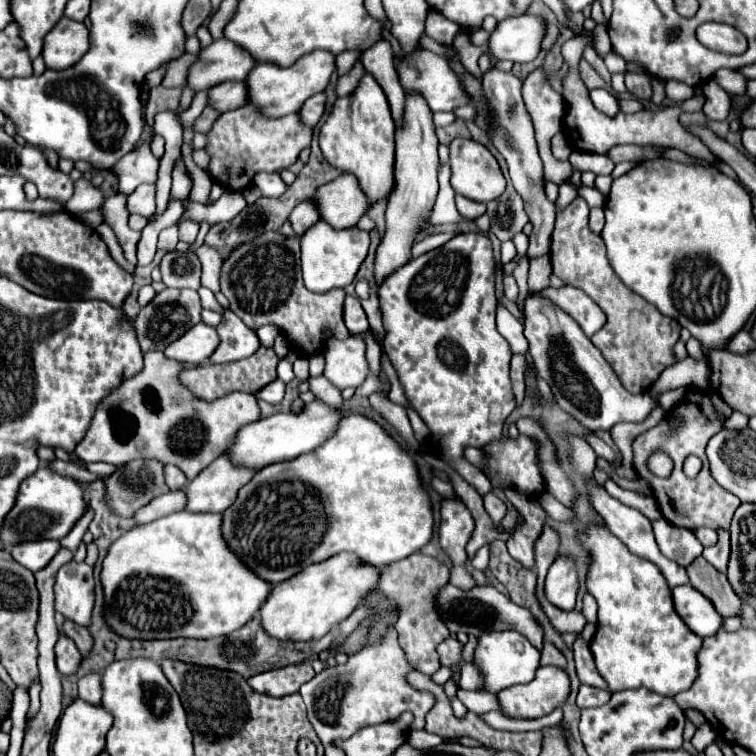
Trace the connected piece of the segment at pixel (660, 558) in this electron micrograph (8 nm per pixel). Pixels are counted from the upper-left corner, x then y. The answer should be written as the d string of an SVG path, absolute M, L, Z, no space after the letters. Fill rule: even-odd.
M587 483L587 489L589 489L589 493L591 493L593 507L595 507L597 513L607 521L609 531L611 531L615 537L619 537L619 539L629 547L631 553L635 553L635 555L639 555L639 557L643 557L643 559L653 561L653 563L661 569L661 573L665 575L669 587L677 587L677 585L685 585L685 583L689 583L689 575L687 575L687 571L685 571L681 565L669 561L669 559L659 551L659 547L657 547L657 543L655 543L653 529L651 529L651 521L649 521L643 513L639 513L639 511L633 509L633 507L627 507L627 505L619 503L617 499L613 499L613 497L611 497L601 485L597 485L597 483Z

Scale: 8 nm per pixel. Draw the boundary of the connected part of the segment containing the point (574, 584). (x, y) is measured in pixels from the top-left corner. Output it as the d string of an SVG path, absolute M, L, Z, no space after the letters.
M559 555L547 573L545 581L547 599L563 611L573 611L577 591L579 591L579 571L575 559L571 555Z

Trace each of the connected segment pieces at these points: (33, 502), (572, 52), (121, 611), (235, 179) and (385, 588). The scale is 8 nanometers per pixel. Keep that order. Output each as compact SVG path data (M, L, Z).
M41 465L31 477L21 483L17 503L5 519L1 541L7 547L13 547L21 541L63 539L73 529L73 525L85 515L85 511L85 485L71 477L59 475L55 469L49 469L49 465Z
M573 37L567 43L563 43L561 51L563 51L563 59L569 65L567 75L563 77L563 101L567 103L567 113L565 113L565 125L563 125L563 133L565 139L569 141L573 151L589 151L589 153L607 153L611 147L615 145L625 145L625 143L635 143L635 145L661 145L661 147L677 147L681 151L685 151L687 155L693 157L701 157L707 159L711 163L719 163L719 159L707 149L707 145L699 139L693 137L693 133L689 133L687 129L681 127L679 123L679 107L667 107L667 109L659 109L655 115L651 111L639 111L633 115L625 115L625 113L617 113L615 117L609 117L601 111L597 111L589 99L589 89L585 87L585 83L579 77L579 59L583 53L583 47L589 45L587 37Z
M177 511L121 535L103 559L105 619L127 639L211 639L243 627L269 597L269 581L249 573L221 539L219 513Z
M249 103L239 109L227 111L215 121L213 129L207 133L207 151L211 155L207 175L231 191L243 191L251 187L255 173L281 171L291 167L291 163L297 161L299 153L311 145L311 131L311 127L301 123L299 113L271 119L261 115L261 111L253 109L253 105Z
M413 553L403 561L391 563L381 573L381 593L389 599L395 599L395 603L401 607L399 619L395 623L395 629L399 633L399 643L407 653L407 659L413 663L413 667L419 673L433 675L441 669L437 645L443 643L449 637L447 625L437 617L437 593L443 589L443 585L449 583L449 569L441 565L437 559L427 557L423 553Z

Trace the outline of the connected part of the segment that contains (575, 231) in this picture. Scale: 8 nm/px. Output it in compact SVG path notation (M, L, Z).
M583 197L557 211L549 253L553 273L571 287L585 291L597 305L605 305L607 323L591 337L591 343L603 353L627 391L643 393L657 381L661 371L677 362L673 349L680 339L681 325L623 285L609 265L603 239L587 227L587 221L589 207Z

